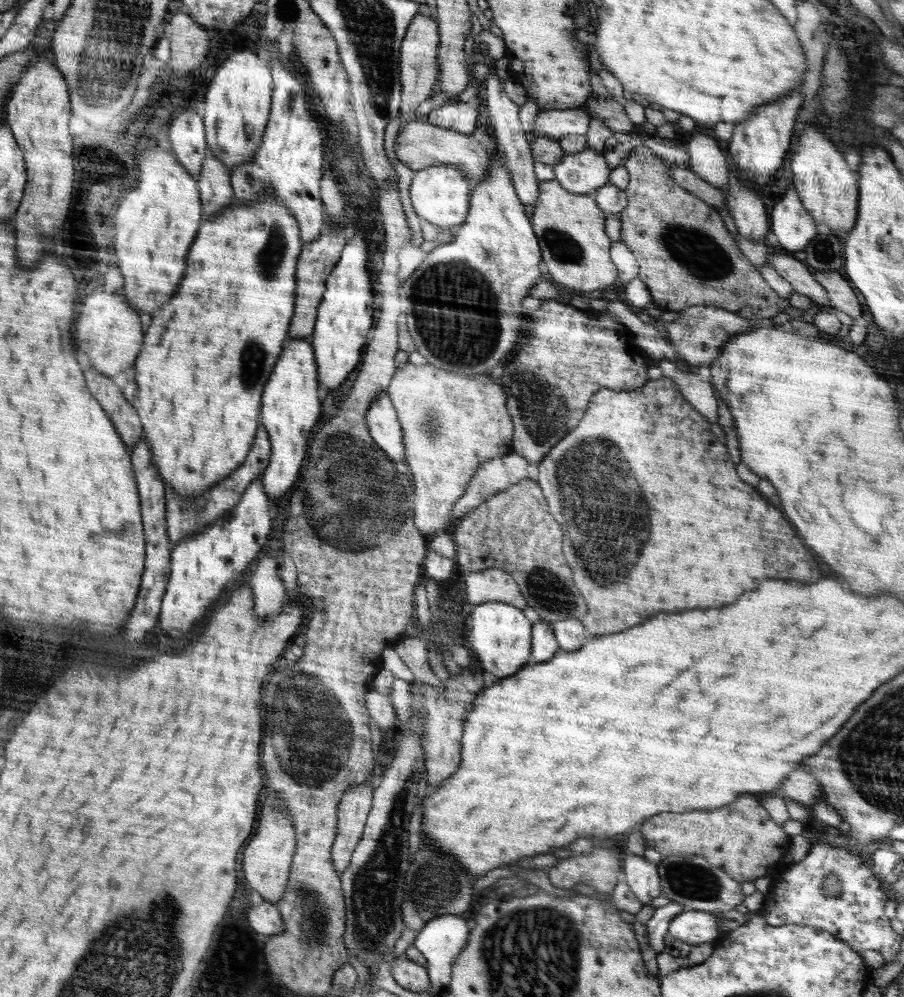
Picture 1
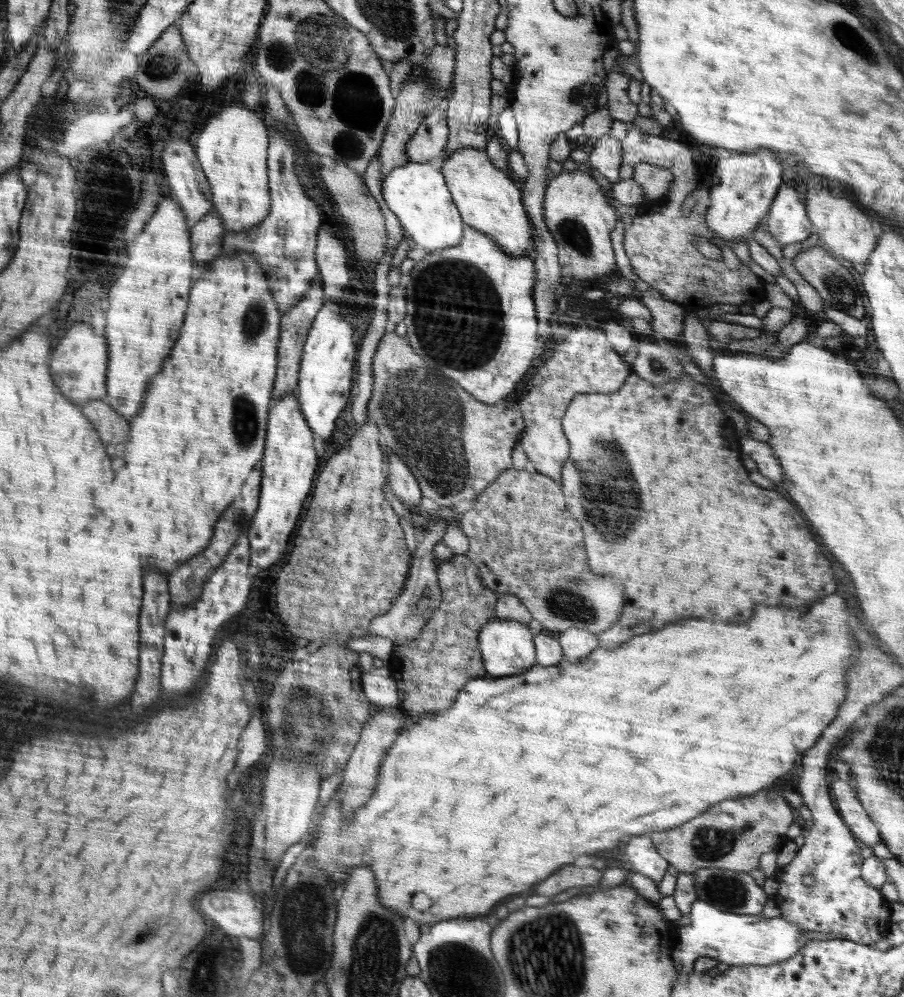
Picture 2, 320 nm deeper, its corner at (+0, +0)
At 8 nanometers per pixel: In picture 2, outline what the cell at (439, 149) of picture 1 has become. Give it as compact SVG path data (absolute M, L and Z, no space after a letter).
M455 150L450 156L445 157L440 170L461 220L468 227L488 235L494 243L498 243L498 247L502 247L502 251L514 258L520 258L532 251L534 239L531 222L524 210L521 190L506 175L506 171L500 170L490 162L485 150Z

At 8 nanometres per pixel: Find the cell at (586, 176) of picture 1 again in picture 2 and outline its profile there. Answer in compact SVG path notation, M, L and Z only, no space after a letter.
M608 133L598 138L586 164L598 171L600 175L603 174L608 182L617 183L621 179L620 167L624 164L622 153L621 141Z

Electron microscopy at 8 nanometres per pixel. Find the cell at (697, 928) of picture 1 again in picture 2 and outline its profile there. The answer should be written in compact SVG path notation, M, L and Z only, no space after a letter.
M696 899L691 906L690 925L674 926L674 952L672 958L677 974L693 971L694 961L701 956L709 956L727 965L769 966L792 958L808 939L802 935L800 925L788 922L785 918L763 918L760 915L724 912L718 907Z

